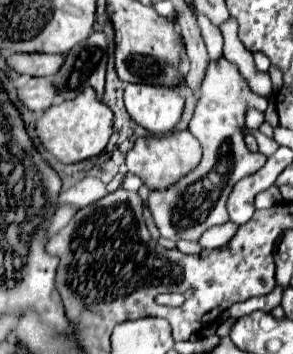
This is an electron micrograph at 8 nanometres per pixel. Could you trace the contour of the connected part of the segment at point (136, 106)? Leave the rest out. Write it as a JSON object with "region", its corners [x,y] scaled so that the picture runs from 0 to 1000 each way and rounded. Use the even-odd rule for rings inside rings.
{"region":[[[437,237],[423,294],[444,333],[526,384],[594,367],[628,311],[628,277],[608,249]]]}

